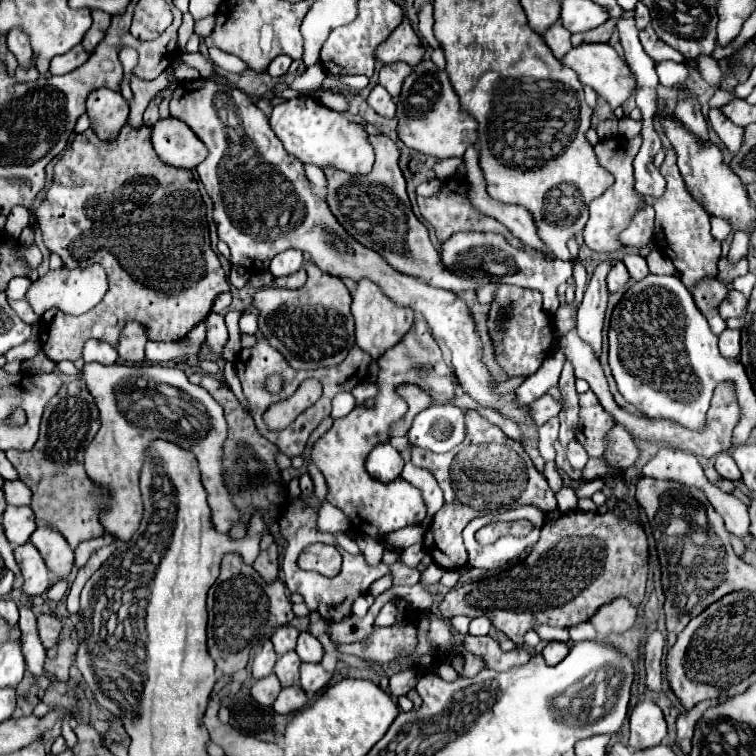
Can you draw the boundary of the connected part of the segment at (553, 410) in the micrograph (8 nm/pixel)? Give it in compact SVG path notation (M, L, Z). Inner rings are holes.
M543 394L543 396L537 398L535 402L531 402L529 408L527 408L529 416L533 418L533 422L535 422L537 426L541 426L541 424L545 424L549 418L557 416L559 410L561 410L561 402L555 400L555 398L551 398L549 394Z

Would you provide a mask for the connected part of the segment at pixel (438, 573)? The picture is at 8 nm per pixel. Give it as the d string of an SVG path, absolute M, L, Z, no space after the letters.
M431 564L431 566L427 566L423 572L421 572L421 584L435 584L441 576L443 576L443 568L441 566L435 566L435 564Z

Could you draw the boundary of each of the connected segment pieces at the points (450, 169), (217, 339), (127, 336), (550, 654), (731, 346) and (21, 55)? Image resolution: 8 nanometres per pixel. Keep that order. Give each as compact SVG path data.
M447 158L447 160L439 160L439 162L435 164L437 178L439 178L439 180L447 180L449 176L453 176L453 174L455 174L455 170L457 170L461 164L463 164L463 160L459 160L459 158Z
M211 312L209 318L205 320L205 326L207 326L207 344L219 352L227 342L227 326L223 314Z
M135 320L127 322L123 328L123 338L119 338L117 352L121 362L139 364L145 358L145 344L149 342L147 328Z
M549 642L541 654L547 664L559 664L569 654L569 648L563 642Z
M725 328L719 334L719 350L725 358L737 358L739 356L739 330Z
M11 30L7 36L7 48L15 54L21 68L31 68L33 64L33 50L27 42L27 36L21 30Z

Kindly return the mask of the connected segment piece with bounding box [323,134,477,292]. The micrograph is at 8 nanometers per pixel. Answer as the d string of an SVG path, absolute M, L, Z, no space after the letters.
M383 134L371 136L371 146L375 150L375 166L373 172L367 176L349 176L341 170L323 170L327 176L327 204L339 224L363 246L381 254L395 270L421 276L427 284L445 288L451 292L461 290L475 290L475 282L459 278L449 270L443 270L437 250L429 240L427 228L417 220L411 210L411 202L405 190L405 178L399 168L399 148L395 142Z

